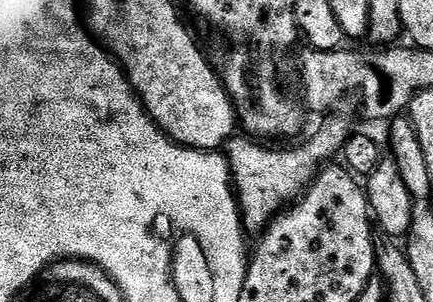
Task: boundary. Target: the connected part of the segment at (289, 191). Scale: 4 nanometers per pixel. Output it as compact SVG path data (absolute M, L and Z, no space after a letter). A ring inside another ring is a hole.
M343 122L323 127L311 140L289 150L271 150L263 144L252 144L252 139L234 137L226 143L225 154L239 183L239 205L243 221L250 230L262 231L286 207L287 203L300 197L312 185L320 170L336 153L342 151L351 130Z

